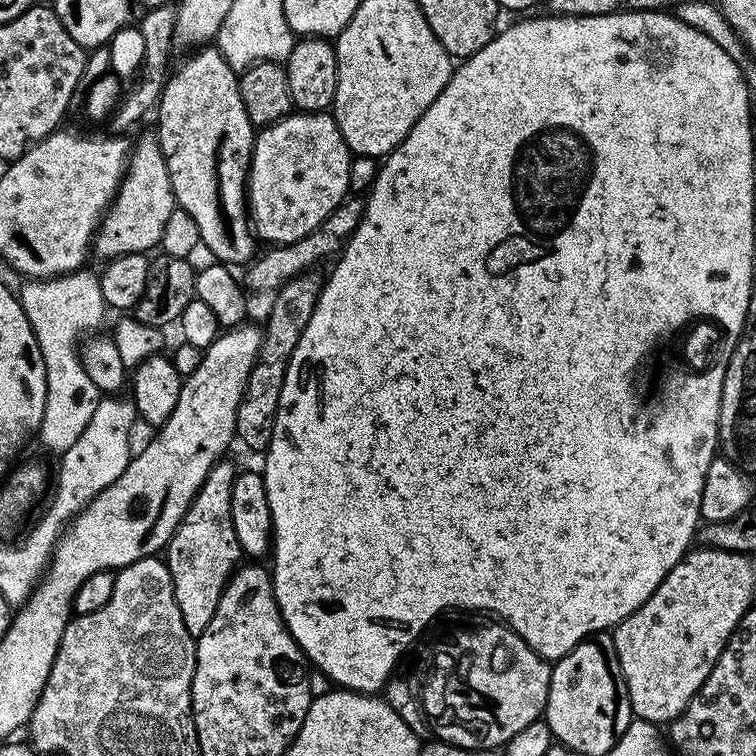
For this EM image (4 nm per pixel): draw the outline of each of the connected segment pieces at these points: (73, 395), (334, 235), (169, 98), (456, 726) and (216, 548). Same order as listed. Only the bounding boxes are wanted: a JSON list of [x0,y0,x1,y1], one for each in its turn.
[[18,270,106,454],[243,194,365,294],[154,46,258,266],[422,618,552,750],[166,458,242,638]]

